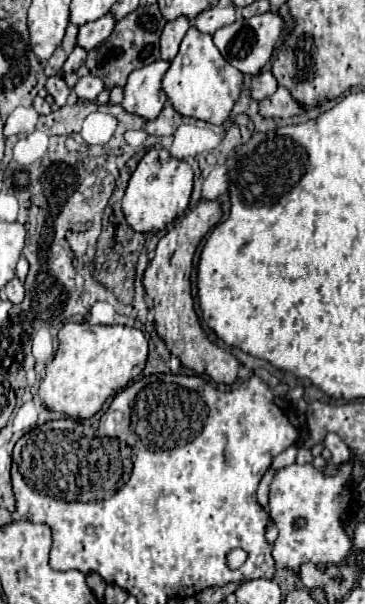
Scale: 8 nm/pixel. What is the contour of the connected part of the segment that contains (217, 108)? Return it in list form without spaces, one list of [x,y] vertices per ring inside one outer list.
[[[190,26],[180,44],[180,52],[176,54],[176,58],[170,62],[170,68],[162,76],[162,90],[166,92],[174,110],[178,110],[182,116],[192,116],[220,126],[228,120],[242,92],[242,82],[244,74],[222,58],[222,54],[212,42],[212,36],[202,34],[194,26]]]

